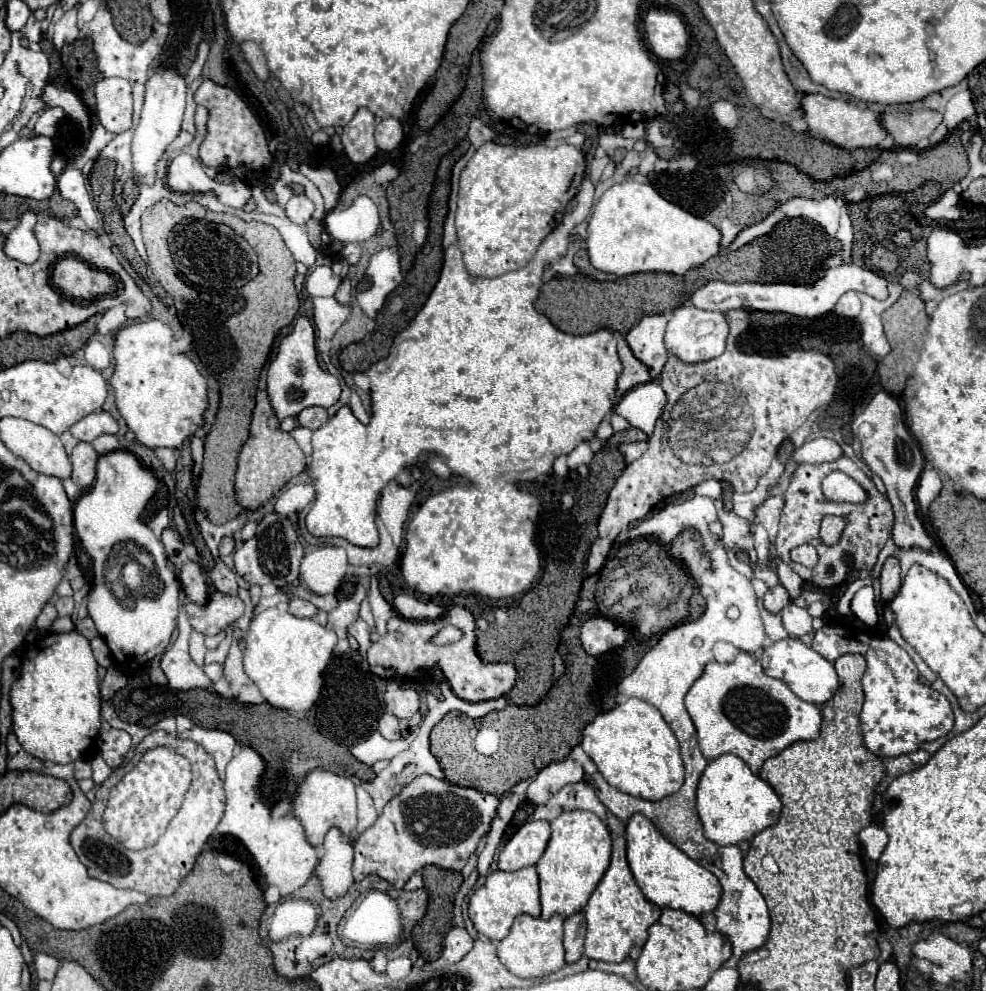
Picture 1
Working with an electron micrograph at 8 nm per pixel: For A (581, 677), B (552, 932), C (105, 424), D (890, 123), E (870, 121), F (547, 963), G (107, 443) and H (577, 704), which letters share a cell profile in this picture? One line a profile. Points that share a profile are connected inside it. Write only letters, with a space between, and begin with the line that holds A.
A H
B F
C
D
E
G

